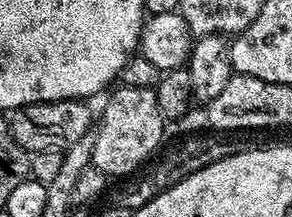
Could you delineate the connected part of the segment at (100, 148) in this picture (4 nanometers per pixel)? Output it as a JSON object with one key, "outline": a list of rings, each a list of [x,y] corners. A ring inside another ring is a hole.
{"outline":[[[120,86],[117,89],[117,92],[105,102],[104,109],[98,112],[98,123],[94,128],[91,167],[99,170],[105,177],[127,178],[145,160],[155,156],[161,145],[165,143],[166,121],[158,110],[155,88]]]}

